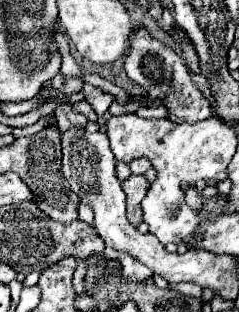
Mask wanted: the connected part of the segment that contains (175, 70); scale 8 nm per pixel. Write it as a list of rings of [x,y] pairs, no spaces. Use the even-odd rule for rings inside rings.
[[[144,26],[134,28],[134,36],[130,40],[130,50],[126,52],[124,68],[130,80],[146,88],[148,102],[160,98],[172,116],[180,116],[190,124],[212,116],[212,104],[202,96],[202,92],[192,82],[184,60],[170,46],[156,40]]]

